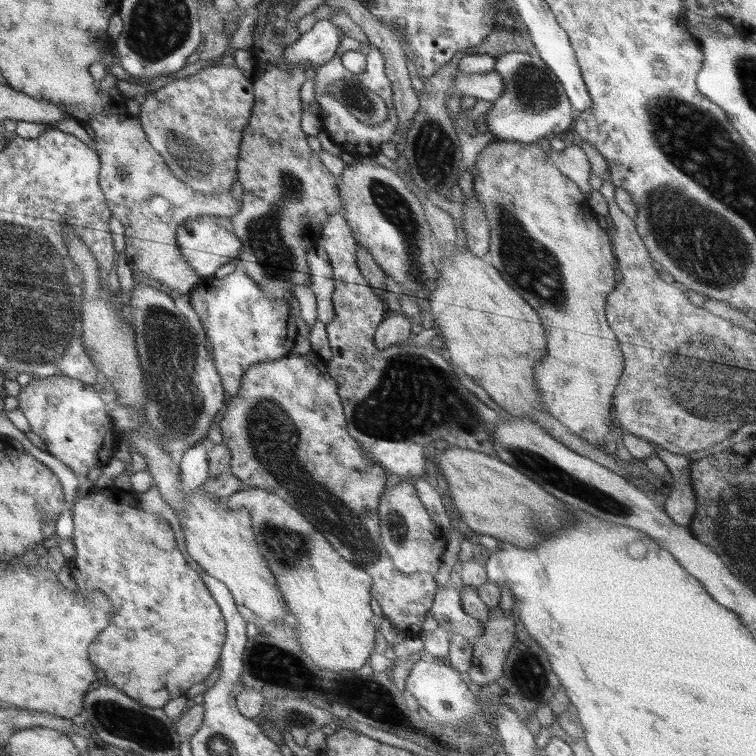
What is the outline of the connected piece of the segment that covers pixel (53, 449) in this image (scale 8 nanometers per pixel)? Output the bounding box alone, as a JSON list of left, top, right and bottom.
[18,376,119,479]

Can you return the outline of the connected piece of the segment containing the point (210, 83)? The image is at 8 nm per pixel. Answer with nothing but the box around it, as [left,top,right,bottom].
[137,64,255,192]

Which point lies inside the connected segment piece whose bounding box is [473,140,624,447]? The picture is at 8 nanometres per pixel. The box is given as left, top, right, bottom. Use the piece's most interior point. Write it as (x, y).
(544, 242)

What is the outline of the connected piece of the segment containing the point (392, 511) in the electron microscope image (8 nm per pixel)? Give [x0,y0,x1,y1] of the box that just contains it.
[377,480,446,575]

